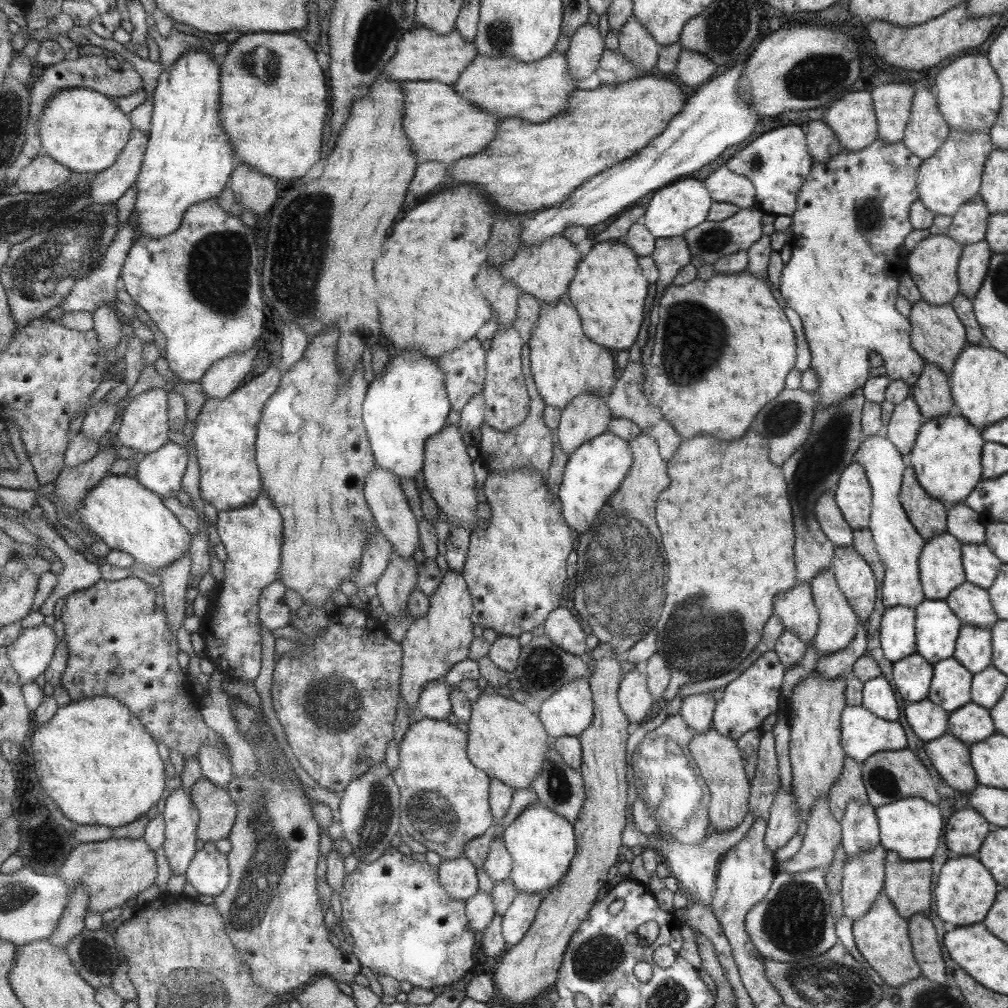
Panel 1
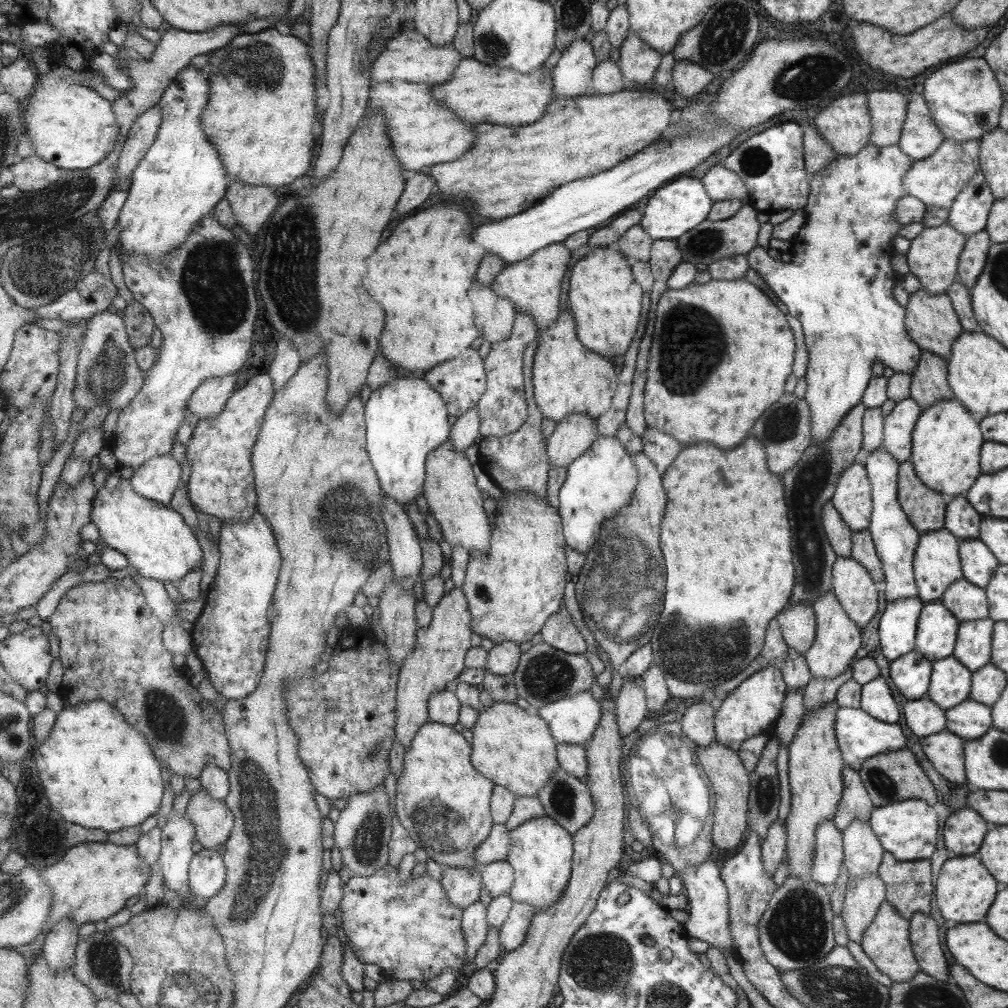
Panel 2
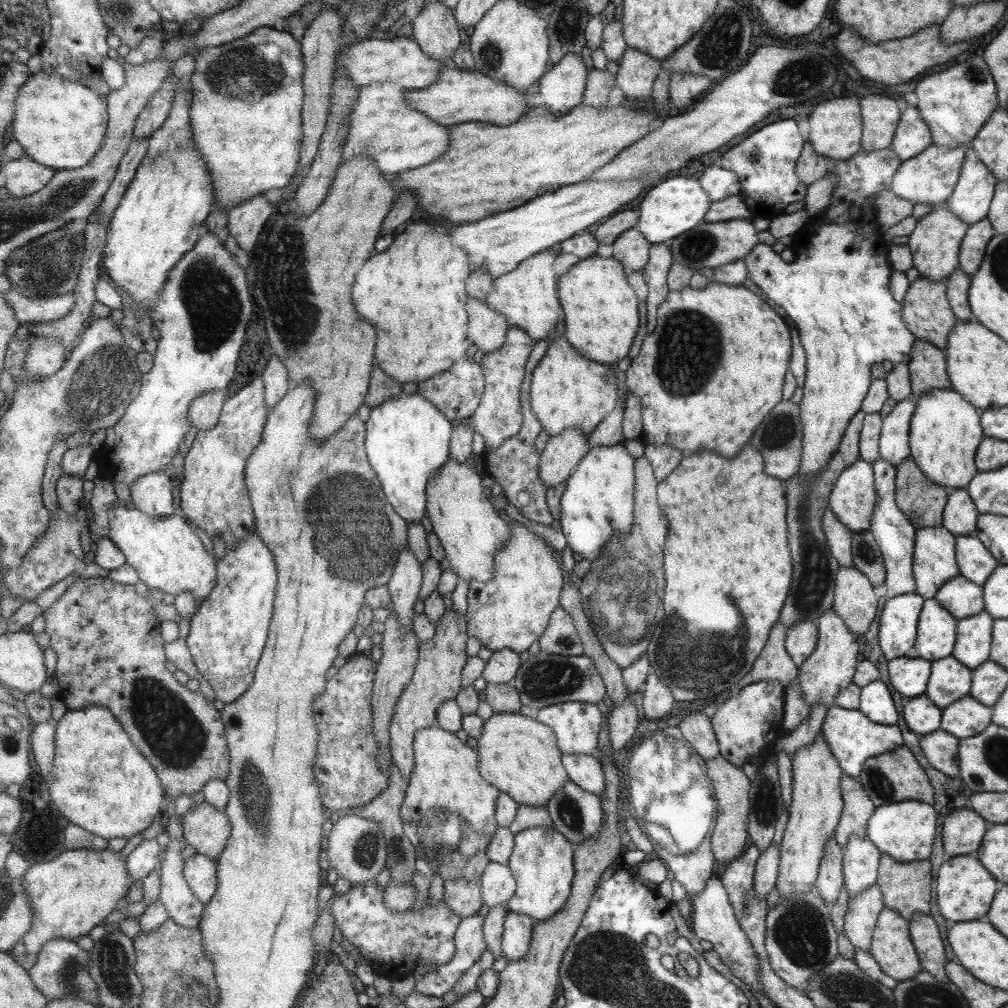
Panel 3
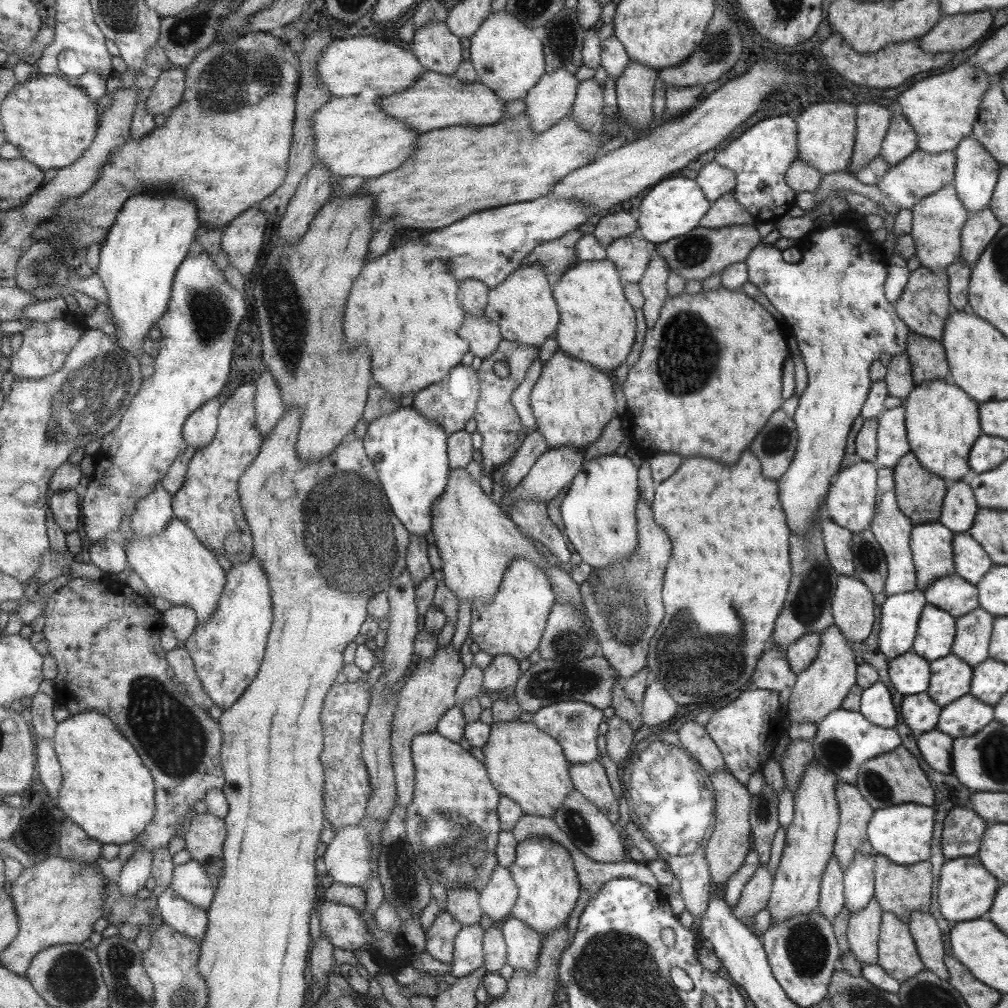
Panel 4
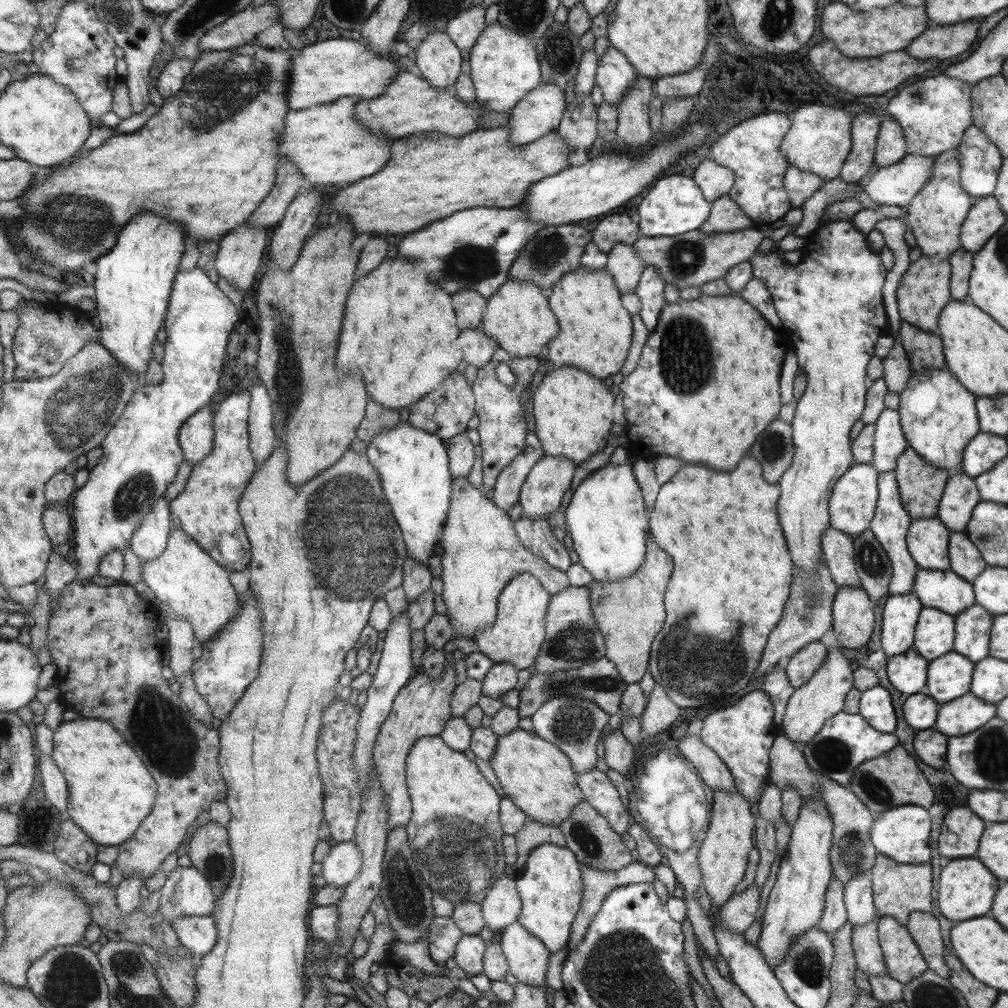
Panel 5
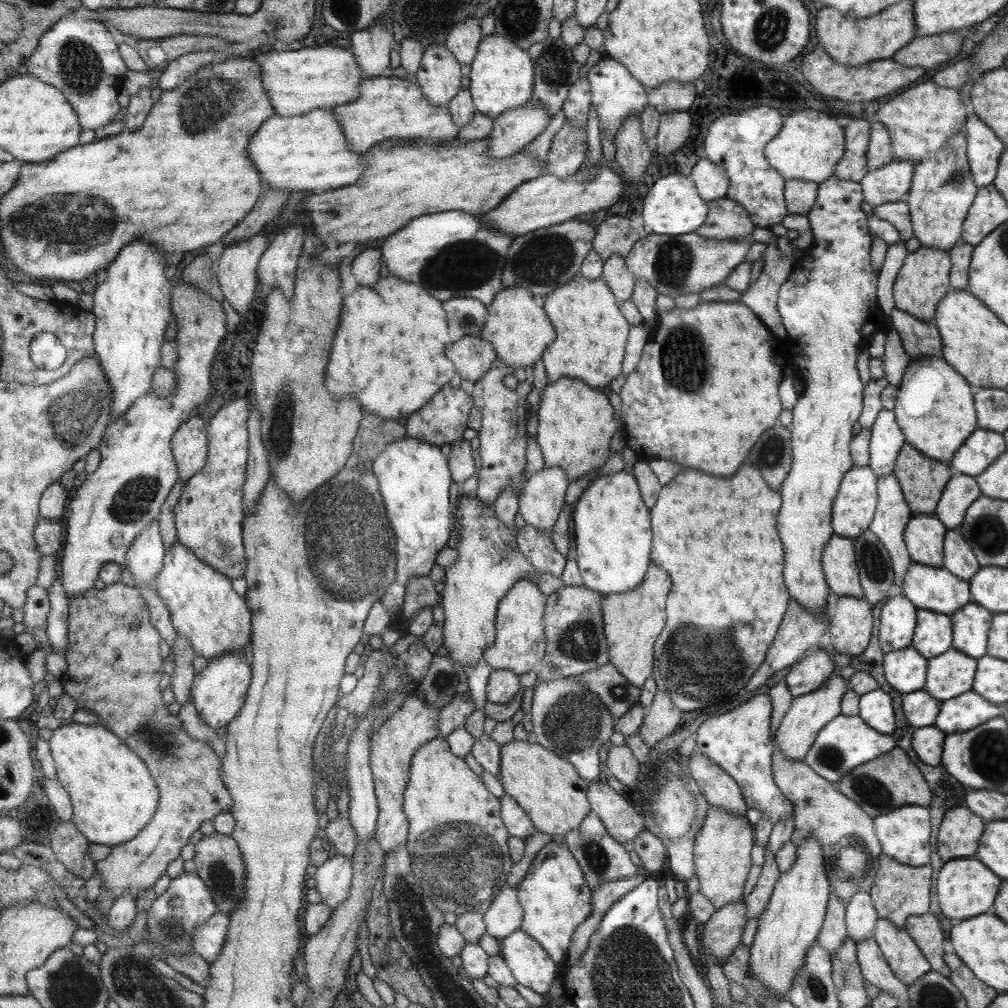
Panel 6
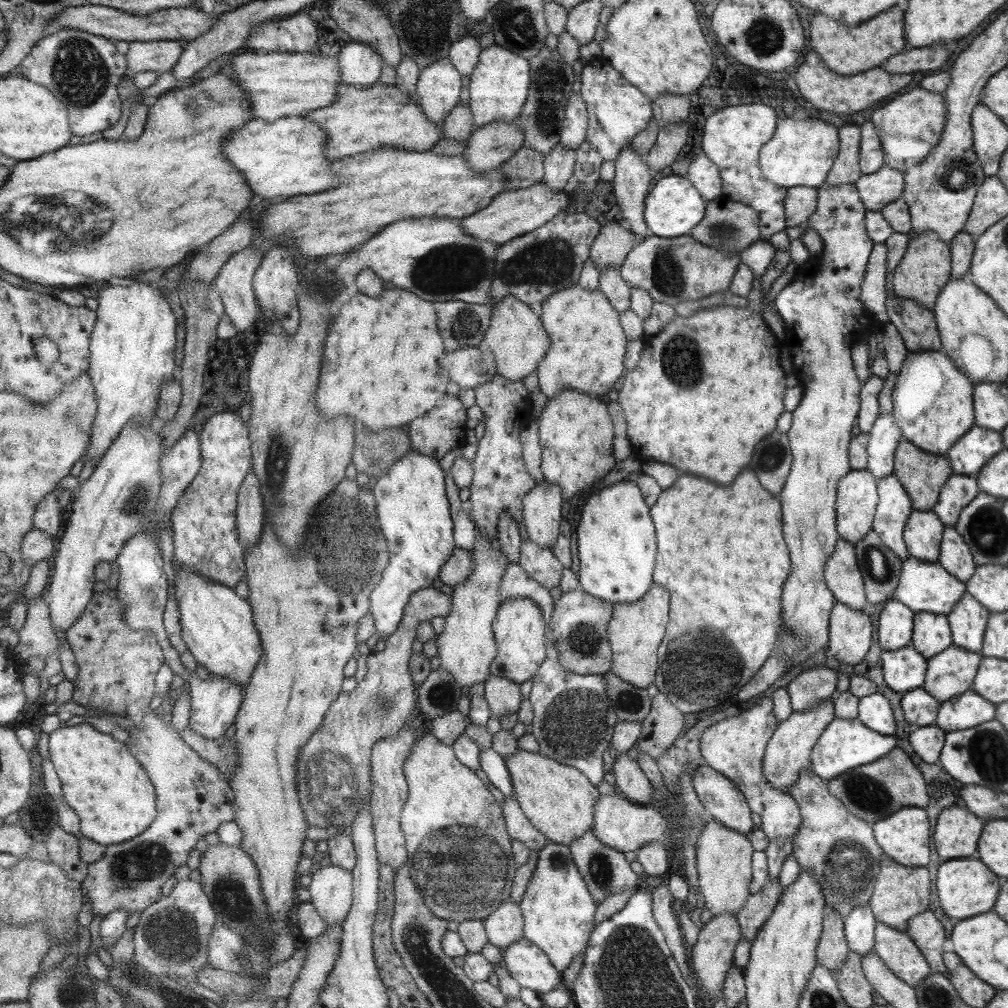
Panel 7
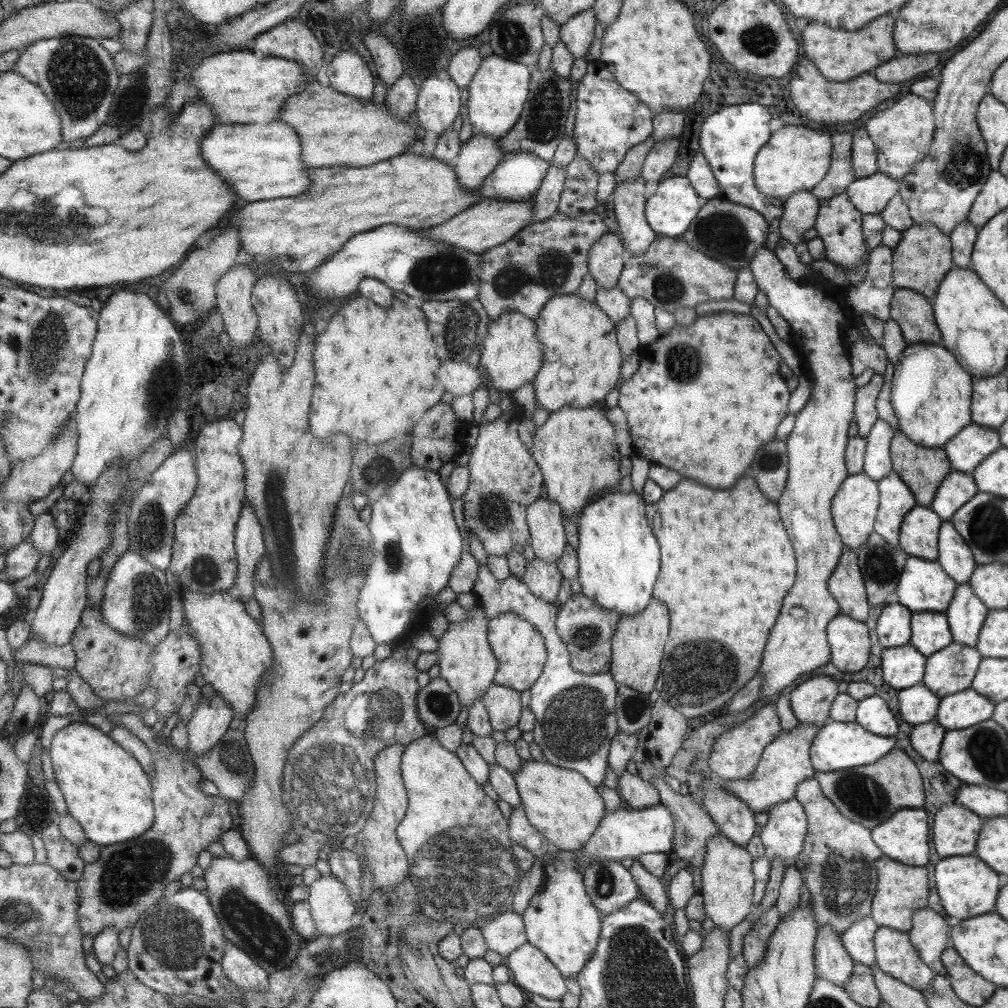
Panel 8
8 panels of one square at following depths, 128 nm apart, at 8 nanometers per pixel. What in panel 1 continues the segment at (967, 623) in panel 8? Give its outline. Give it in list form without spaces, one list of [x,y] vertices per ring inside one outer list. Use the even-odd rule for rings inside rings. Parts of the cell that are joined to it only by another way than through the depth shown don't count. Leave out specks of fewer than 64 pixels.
[[[964,625],[959,632],[958,643],[955,644],[955,660],[964,665],[972,674],[981,672],[992,664],[989,630]]]

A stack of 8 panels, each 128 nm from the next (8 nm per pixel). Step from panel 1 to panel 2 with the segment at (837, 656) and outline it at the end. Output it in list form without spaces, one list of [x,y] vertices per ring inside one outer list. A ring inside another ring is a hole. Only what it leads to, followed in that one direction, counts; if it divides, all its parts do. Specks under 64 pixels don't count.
[[[853,657],[846,671],[843,671],[833,678],[822,679],[811,677],[807,681],[807,684],[804,686],[804,695],[802,698],[802,705],[804,706],[805,713],[826,705],[833,700],[839,686],[847,679],[852,678],[852,666],[856,659],[856,657]]]

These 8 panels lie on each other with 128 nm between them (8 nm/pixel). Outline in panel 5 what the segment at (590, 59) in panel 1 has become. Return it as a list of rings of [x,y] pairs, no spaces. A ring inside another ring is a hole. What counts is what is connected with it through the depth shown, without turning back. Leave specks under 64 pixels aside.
[[[547,82],[525,95],[509,110],[509,142],[525,145],[558,128],[566,107],[564,90]]]

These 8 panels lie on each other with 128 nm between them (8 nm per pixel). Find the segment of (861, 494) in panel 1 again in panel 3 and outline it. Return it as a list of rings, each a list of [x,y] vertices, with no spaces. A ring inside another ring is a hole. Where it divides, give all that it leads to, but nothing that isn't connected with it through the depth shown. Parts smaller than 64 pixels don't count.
[[[859,458],[838,476],[830,493],[829,510],[851,532],[868,531],[875,502],[871,463]]]

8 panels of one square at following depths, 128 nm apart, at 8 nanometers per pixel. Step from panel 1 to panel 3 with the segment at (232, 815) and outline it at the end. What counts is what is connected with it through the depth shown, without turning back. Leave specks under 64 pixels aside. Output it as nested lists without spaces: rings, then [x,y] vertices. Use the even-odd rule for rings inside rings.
[[[202,801],[182,815],[182,837],[195,848],[196,854],[215,860],[226,847],[233,826],[223,810]]]

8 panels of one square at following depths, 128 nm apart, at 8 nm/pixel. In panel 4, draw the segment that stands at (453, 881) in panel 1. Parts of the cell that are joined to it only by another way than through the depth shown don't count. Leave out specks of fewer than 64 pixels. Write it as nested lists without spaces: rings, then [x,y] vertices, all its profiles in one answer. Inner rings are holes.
[[[446,889],[445,904],[444,910],[460,921],[462,926],[475,924],[481,918],[482,910],[478,905],[478,891],[475,889]]]

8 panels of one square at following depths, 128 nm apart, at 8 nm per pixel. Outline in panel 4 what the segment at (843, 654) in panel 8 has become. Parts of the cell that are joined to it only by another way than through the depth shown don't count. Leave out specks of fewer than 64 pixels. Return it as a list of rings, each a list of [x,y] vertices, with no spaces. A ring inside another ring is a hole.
[[[837,575],[833,598],[834,626],[850,641],[861,642],[870,634],[875,621],[873,596],[858,578]]]

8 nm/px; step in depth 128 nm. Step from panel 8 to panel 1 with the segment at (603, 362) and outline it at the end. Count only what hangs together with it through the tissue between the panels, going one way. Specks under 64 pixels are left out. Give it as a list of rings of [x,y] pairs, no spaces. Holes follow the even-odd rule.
[[[620,240],[603,241],[593,244],[590,251],[583,256],[578,264],[579,270],[574,274],[567,290],[567,296],[575,308],[579,308],[579,316],[583,324],[583,332],[594,341],[595,344],[612,348],[616,352],[623,348],[629,348],[637,338],[639,326],[641,326],[641,310],[643,300],[647,294],[647,279],[643,276],[642,269],[638,265],[638,256],[625,243]]]

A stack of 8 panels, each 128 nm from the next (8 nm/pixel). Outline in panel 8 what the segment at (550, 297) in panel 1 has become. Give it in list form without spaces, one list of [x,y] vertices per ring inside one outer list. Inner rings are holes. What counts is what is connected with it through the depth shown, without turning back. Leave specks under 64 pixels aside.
[[[505,311],[497,319],[488,322],[486,337],[475,356],[478,364],[488,372],[492,387],[498,394],[513,392],[525,382],[531,382],[541,370],[544,354],[537,337],[537,325],[531,322],[530,317],[517,311]]]

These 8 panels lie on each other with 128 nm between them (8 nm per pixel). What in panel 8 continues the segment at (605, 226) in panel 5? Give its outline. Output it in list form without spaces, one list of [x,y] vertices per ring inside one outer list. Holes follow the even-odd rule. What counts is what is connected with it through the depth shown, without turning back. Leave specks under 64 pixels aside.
[[[606,232],[589,250],[589,271],[596,288],[615,288],[618,276],[631,256],[618,234]]]

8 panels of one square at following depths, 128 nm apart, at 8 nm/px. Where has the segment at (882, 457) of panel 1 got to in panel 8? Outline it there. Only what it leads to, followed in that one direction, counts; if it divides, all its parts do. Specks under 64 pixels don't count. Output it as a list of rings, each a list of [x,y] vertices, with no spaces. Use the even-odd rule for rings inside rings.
[[[893,470],[877,482],[877,512],[875,512],[874,533],[882,536],[887,544],[899,549],[899,532],[902,521],[911,508],[917,506],[913,495],[903,484],[901,477]]]

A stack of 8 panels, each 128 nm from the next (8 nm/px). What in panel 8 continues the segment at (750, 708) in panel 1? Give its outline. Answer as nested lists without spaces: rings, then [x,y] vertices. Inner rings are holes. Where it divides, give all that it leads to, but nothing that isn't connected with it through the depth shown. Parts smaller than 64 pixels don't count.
[[[765,704],[738,725],[718,734],[710,746],[707,765],[714,778],[721,782],[745,780],[758,767],[759,759],[767,744],[781,734],[781,721],[774,705]],[[789,799],[782,803],[774,804],[765,811],[767,821],[762,827],[758,827],[757,835],[764,846],[764,854],[754,859],[754,903],[762,902],[766,890],[766,882],[770,874],[770,866],[773,859],[779,859],[784,864],[784,870],[793,865],[795,855],[801,850],[806,834],[806,814],[797,799]]]

